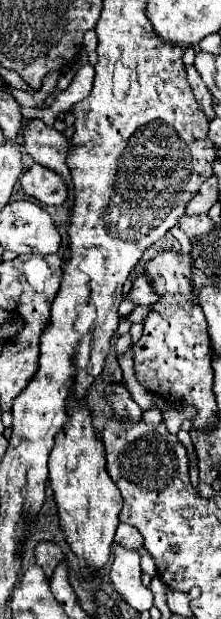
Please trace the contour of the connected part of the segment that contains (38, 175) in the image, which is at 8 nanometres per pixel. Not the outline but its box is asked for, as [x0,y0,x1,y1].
[20,163,68,207]

